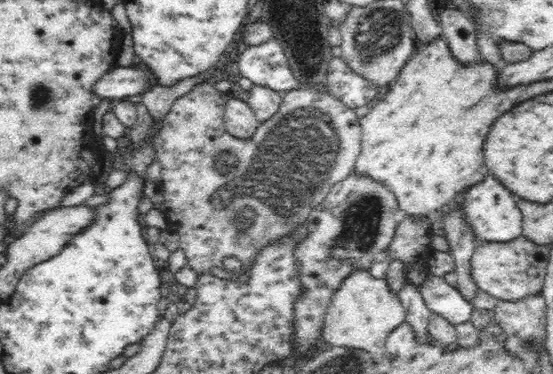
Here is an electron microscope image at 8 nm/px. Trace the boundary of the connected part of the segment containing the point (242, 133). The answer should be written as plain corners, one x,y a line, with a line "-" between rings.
231,98
225,102
224,125
227,132
234,137
240,139
252,137
259,124
250,106
240,98

